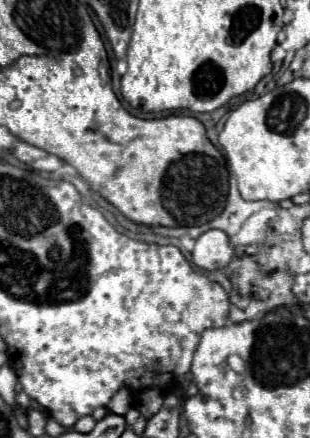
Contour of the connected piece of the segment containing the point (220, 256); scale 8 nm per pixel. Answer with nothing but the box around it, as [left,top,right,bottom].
[193,230,233,270]

